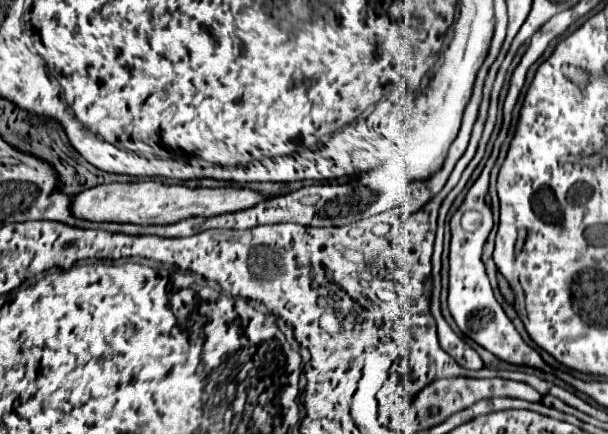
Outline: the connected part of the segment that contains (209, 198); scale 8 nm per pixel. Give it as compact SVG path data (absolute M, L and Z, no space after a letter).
M128 182L128 184L102 184L74 196L72 214L92 222L134 222L134 224L172 224L190 216L216 216L250 208L264 200L248 188L186 188L166 186L162 182Z

